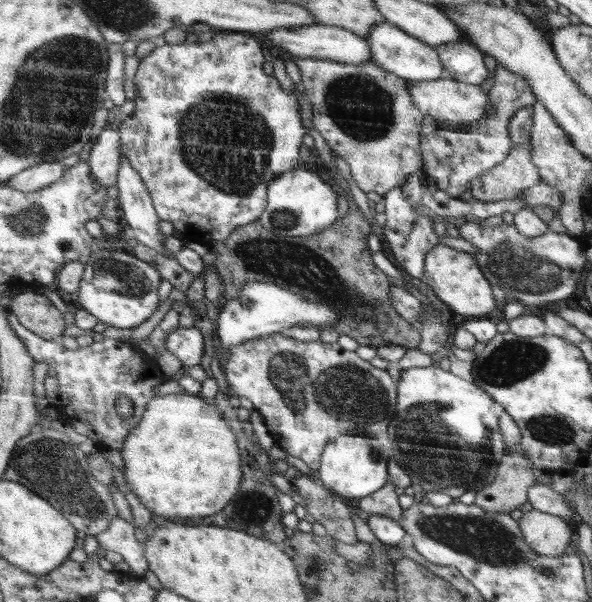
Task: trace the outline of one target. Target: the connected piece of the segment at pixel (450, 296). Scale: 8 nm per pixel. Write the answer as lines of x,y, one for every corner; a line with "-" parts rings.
441,244
431,249
426,258
423,282
426,282
436,296
456,314
481,317
496,308
496,298
492,294
490,282
486,280
476,260
466,252

